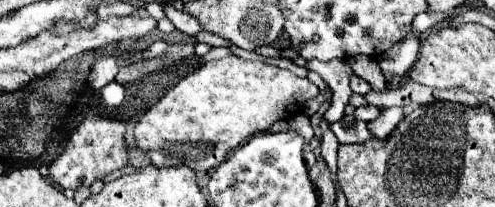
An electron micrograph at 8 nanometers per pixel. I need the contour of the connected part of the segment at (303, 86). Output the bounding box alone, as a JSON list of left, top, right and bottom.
[135,57,319,171]

